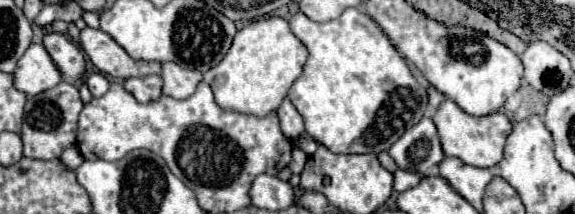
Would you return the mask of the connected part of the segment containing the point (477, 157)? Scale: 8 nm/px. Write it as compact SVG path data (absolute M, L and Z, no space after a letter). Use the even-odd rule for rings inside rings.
M445 99L433 115L433 123L439 131L441 147L447 157L459 157L473 167L493 167L501 161L505 139L511 131L511 121L503 113L491 113L485 117L473 117L457 107L451 99Z

